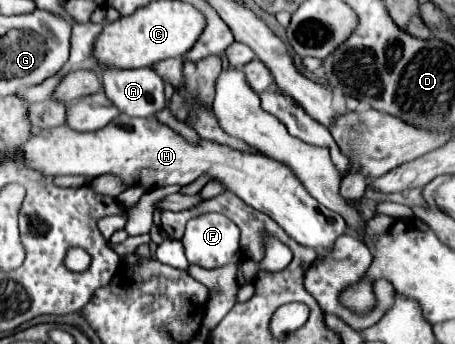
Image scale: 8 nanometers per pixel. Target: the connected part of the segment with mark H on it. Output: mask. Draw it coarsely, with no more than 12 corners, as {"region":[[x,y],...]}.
{"region":[[155,118],[43,130],[43,174],[111,172],[147,190],[207,172],[319,260],[347,232],[285,164]]}

